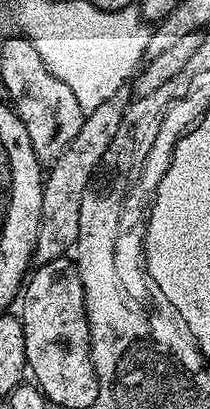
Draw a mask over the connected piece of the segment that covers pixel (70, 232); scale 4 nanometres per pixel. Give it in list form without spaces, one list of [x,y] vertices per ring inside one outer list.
[[[125,84],[118,89],[107,101],[102,101],[97,109],[85,114],[78,136],[64,150],[62,157],[44,175],[44,188],[42,189],[42,217],[40,218],[40,232],[36,238],[37,264],[49,263],[55,259],[63,259],[75,248],[78,241],[78,217],[82,201],[89,190],[88,182],[92,173],[101,165],[102,160],[116,136],[120,123],[132,102],[133,88]]]

